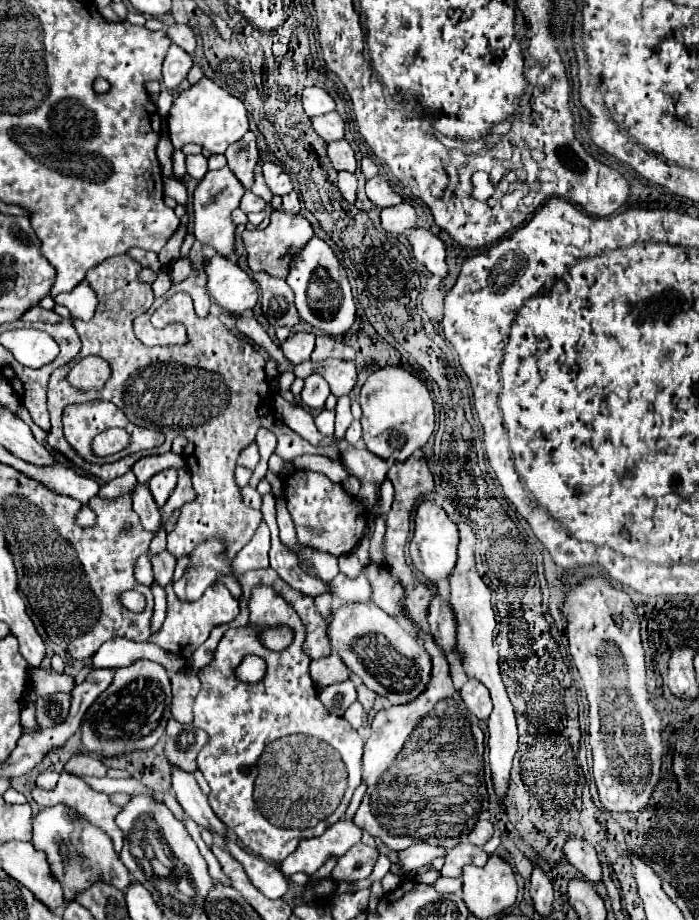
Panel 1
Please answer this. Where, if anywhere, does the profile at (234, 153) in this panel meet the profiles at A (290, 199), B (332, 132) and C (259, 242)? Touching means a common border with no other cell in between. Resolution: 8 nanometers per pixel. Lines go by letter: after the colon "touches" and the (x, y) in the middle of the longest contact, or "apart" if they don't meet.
A: apart
B: apart
C: apart

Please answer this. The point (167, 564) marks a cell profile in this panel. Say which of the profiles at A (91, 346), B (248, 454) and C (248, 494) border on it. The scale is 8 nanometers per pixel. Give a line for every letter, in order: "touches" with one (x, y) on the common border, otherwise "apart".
A: touches (171, 552)
B: apart
C: apart

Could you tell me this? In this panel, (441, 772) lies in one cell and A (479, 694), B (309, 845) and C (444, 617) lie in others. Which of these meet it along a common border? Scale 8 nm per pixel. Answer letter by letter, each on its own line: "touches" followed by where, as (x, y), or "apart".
A: touches (469, 710)
B: touches (356, 825)
C: touches (435, 641)

